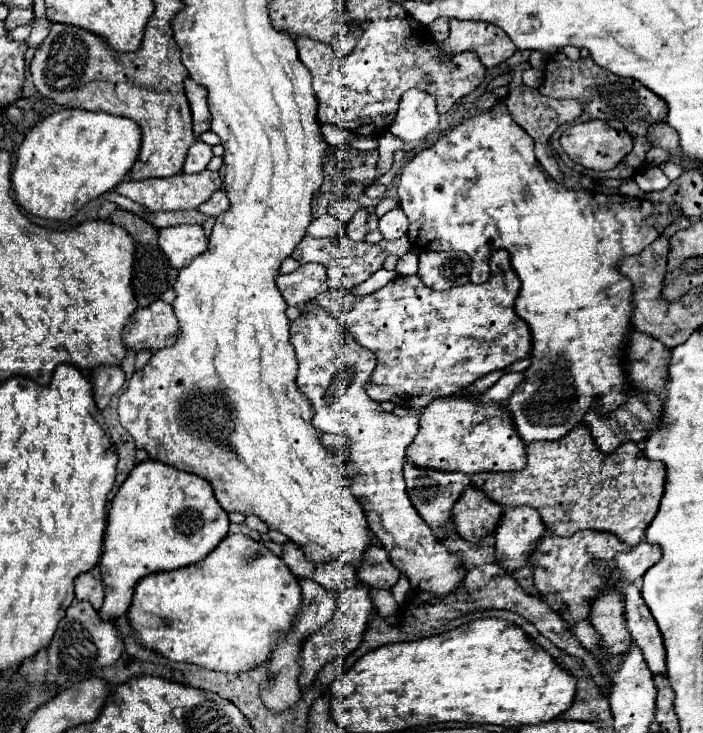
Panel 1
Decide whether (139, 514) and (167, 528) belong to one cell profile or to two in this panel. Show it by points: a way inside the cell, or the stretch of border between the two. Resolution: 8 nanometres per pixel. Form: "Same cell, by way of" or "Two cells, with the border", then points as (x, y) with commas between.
Same cell, by way of (166, 524)

